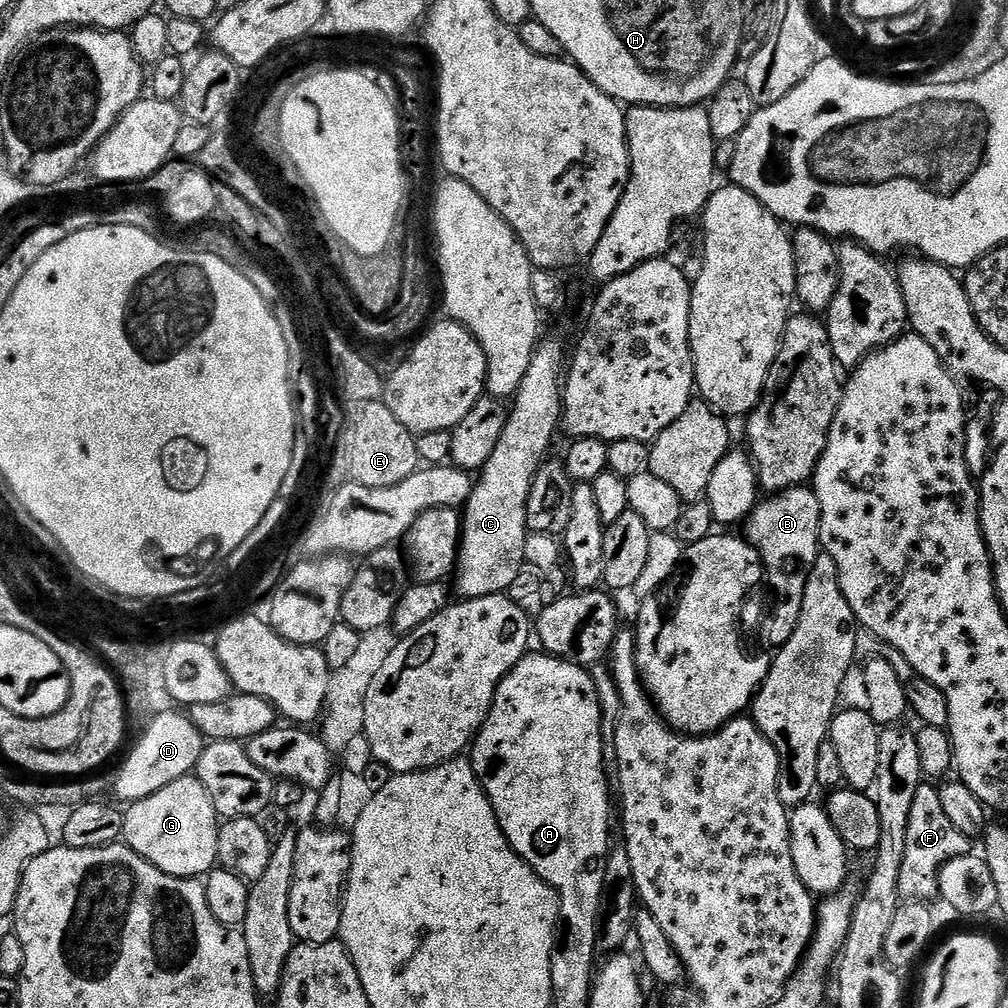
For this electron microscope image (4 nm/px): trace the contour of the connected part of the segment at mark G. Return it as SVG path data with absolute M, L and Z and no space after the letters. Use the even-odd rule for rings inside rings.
M189 774L178 778L178 782L170 782L170 786L162 786L154 794L137 800L127 805L124 812L123 843L135 850L144 860L149 860L154 867L171 876L185 878L200 878L217 867L216 855L218 854L218 834L221 821L216 815L216 807L206 794L206 786Z

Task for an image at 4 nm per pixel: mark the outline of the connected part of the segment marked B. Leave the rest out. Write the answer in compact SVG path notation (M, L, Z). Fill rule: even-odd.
M808 486L787 488L785 492L777 492L764 499L757 503L747 518L746 539L756 547L764 563L766 584L776 591L776 609L768 620L768 640L773 649L779 650L794 632L794 626L798 626L808 571L822 552L820 507L816 493Z

